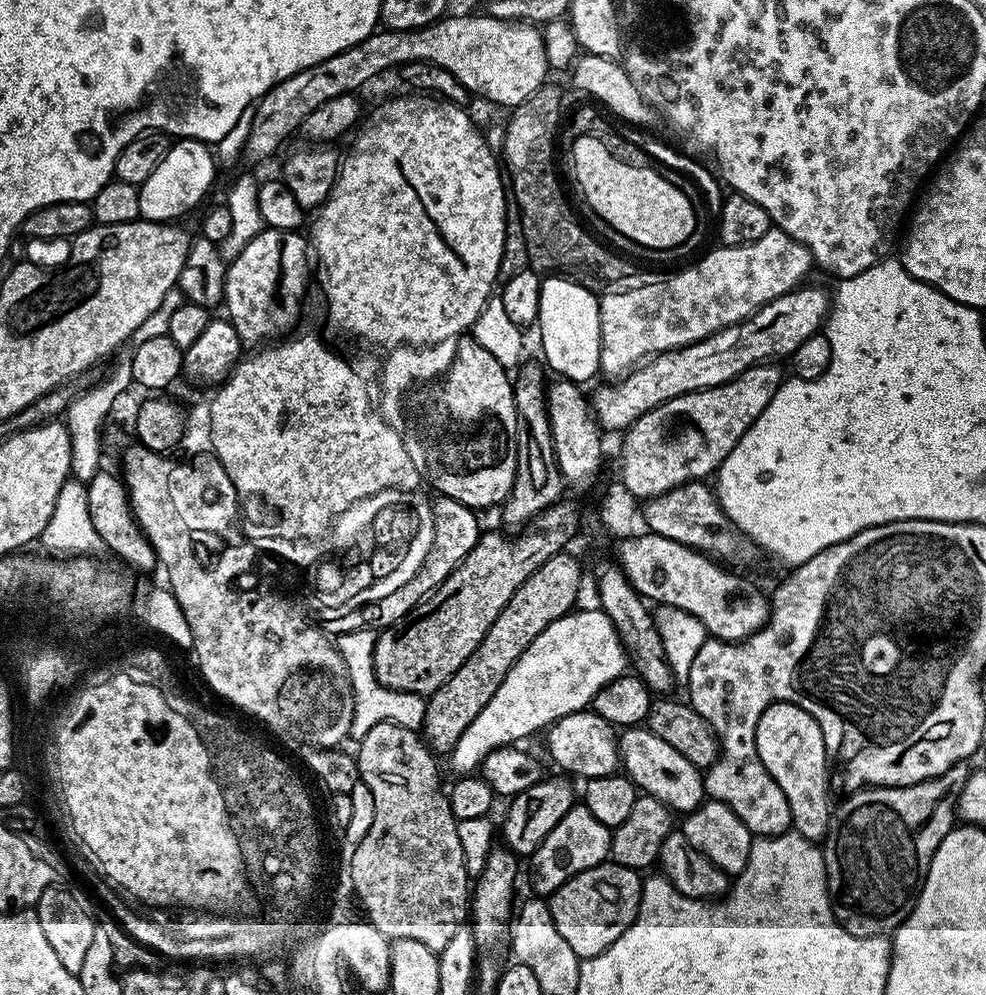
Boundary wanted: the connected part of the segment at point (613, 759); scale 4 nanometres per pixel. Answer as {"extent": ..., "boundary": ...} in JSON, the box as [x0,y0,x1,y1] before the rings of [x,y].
{"extent":[545,709,621,780],"boundary":[[[584,709],[564,715],[560,720],[549,725],[545,738],[551,758],[564,771],[580,776],[582,780],[614,776],[621,767],[617,729],[597,712]]]}

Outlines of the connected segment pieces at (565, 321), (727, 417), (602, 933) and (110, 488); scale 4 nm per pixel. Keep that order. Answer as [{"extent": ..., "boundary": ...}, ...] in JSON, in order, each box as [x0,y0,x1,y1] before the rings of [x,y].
[{"extent":[538,274,600,386],"boundary":[[[552,274],[547,277],[540,285],[540,318],[538,321],[538,329],[540,328],[540,348],[544,351],[543,363],[556,371],[557,377],[565,380],[571,380],[573,384],[579,384],[581,386],[587,385],[587,380],[592,380],[595,376],[598,376],[600,372],[600,301],[597,293],[592,293],[591,287],[585,286],[583,283],[577,282],[575,279],[569,278],[563,274]]]},{"extent":[618,363,785,502],"boundary":[[[779,363],[755,364],[729,384],[670,398],[660,407],[638,417],[623,433],[618,480],[638,501],[645,502],[683,484],[711,477],[730,450],[738,446],[738,438],[742,438],[758,414],[770,406],[770,398],[774,398],[784,383],[785,373],[780,373],[776,364]]]},{"extent":[549,862,643,959],"boundary":[[[605,862],[582,871],[549,897],[551,917],[558,934],[566,939],[580,959],[604,953],[635,922],[640,913],[643,889],[641,873],[621,864]]]},{"extent":[86,470,158,572],"boundary":[[[99,470],[86,484],[90,522],[94,522],[94,530],[98,530],[98,538],[102,538],[104,548],[112,551],[122,563],[129,564],[136,572],[157,571],[158,563],[154,546],[140,528],[140,524],[132,512],[125,481],[117,473],[116,476],[112,472]]]}]

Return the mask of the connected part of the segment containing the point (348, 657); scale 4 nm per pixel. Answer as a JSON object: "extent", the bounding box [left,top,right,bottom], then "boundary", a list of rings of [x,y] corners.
{"extent":[335,628,425,738],"boundary":[[[356,628],[352,632],[341,632],[335,637],[336,649],[342,654],[342,662],[350,674],[352,693],[354,694],[354,718],[351,735],[359,738],[370,730],[370,726],[378,726],[378,722],[394,722],[398,726],[423,729],[425,697],[409,692],[390,690],[378,682],[374,674],[374,646],[377,633],[370,628]]]}

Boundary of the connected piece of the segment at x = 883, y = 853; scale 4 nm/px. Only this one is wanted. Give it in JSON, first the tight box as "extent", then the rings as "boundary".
{"extent":[822,762,970,936],"boundary":[[[961,762],[950,766],[941,776],[936,776],[932,780],[923,780],[910,786],[901,788],[859,788],[854,793],[845,795],[844,801],[840,805],[835,805],[832,813],[832,822],[828,825],[828,834],[822,841],[822,851],[824,854],[824,869],[828,875],[828,895],[832,897],[832,913],[836,915],[836,921],[852,936],[888,936],[895,932],[897,926],[904,921],[913,904],[916,903],[918,894],[924,885],[924,876],[930,866],[930,858],[934,858],[934,850],[938,850],[938,842],[946,838],[946,834],[957,823],[957,800],[962,794],[962,788],[966,784],[970,768],[967,763]]]}

